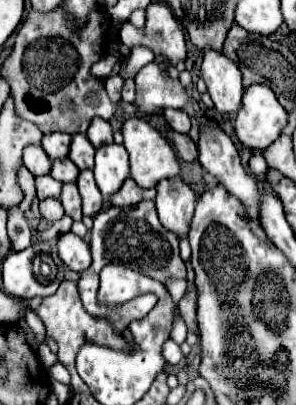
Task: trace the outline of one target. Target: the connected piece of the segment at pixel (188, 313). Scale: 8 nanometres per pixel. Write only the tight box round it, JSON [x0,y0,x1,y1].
[179,287,197,331]

